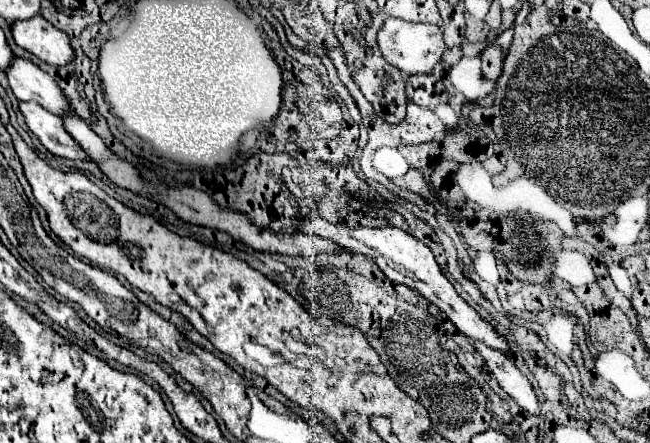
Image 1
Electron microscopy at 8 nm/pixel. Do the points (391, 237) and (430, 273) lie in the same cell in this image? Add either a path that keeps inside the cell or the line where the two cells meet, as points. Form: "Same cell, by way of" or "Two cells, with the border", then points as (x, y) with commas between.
Same cell, by way of (405, 259)

